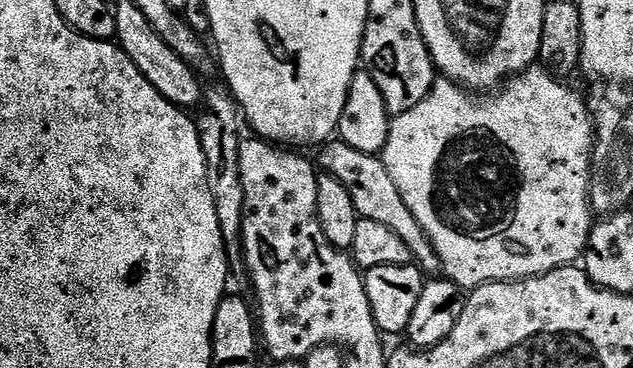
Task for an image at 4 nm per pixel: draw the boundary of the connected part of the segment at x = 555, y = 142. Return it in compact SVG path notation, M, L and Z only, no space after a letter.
M531 66L525 72L519 72L517 76L505 81L493 94L486 95L471 94L451 80L438 78L424 102L420 102L420 106L412 106L412 110L391 119L388 142L386 149L380 153L380 158L388 174L392 174L392 182L396 182L396 190L400 190L400 198L404 198L408 210L416 214L416 222L420 222L420 226L428 234L442 263L441 271L445 279L458 284L463 290L473 290L481 284L527 280L530 276L542 276L557 268L571 267L583 259L592 227L590 163L594 153L595 127L589 103L585 99L581 100L566 84L569 83L550 75L541 66Z

